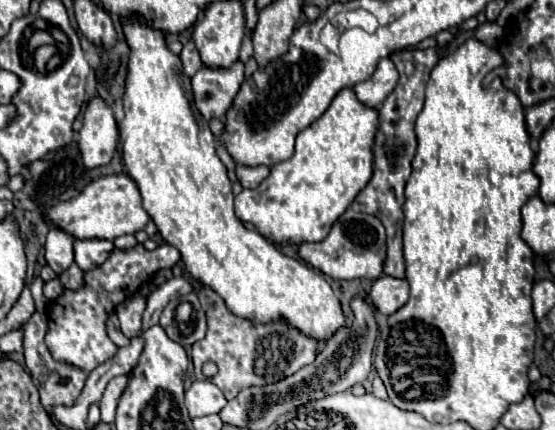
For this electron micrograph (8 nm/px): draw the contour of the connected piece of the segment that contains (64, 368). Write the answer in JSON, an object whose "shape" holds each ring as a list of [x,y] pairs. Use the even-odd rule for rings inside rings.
{"shape":[[[34,314],[28,322],[22,324],[24,328],[24,356],[26,356],[26,368],[34,380],[34,384],[38,382],[38,392],[40,392],[40,402],[42,406],[46,408],[46,412],[50,414],[54,406],[70,406],[74,404],[74,400],[80,396],[82,388],[84,388],[84,382],[88,378],[88,374],[82,370],[82,368],[76,368],[68,362],[60,362],[60,360],[54,360],[44,338],[48,334],[48,316],[46,314]]]}

